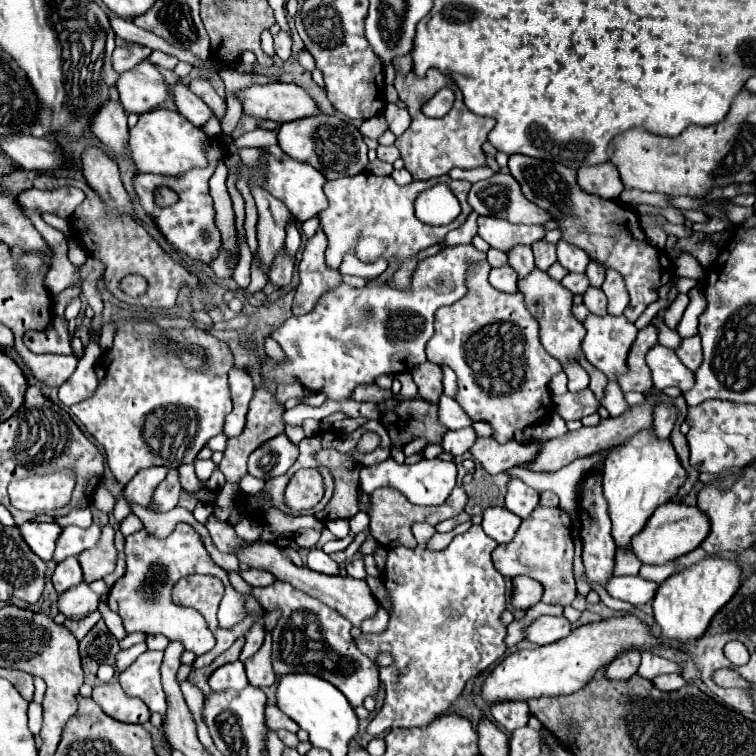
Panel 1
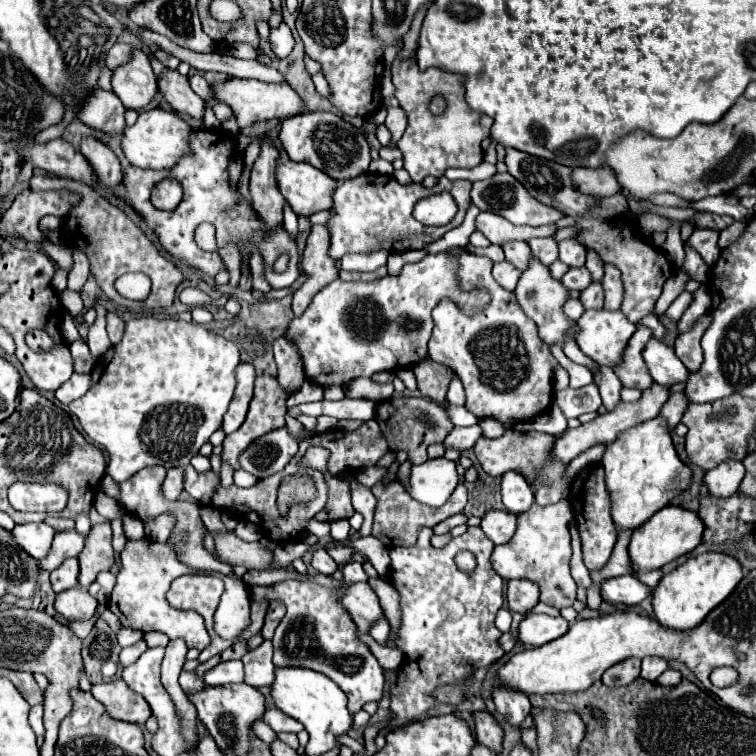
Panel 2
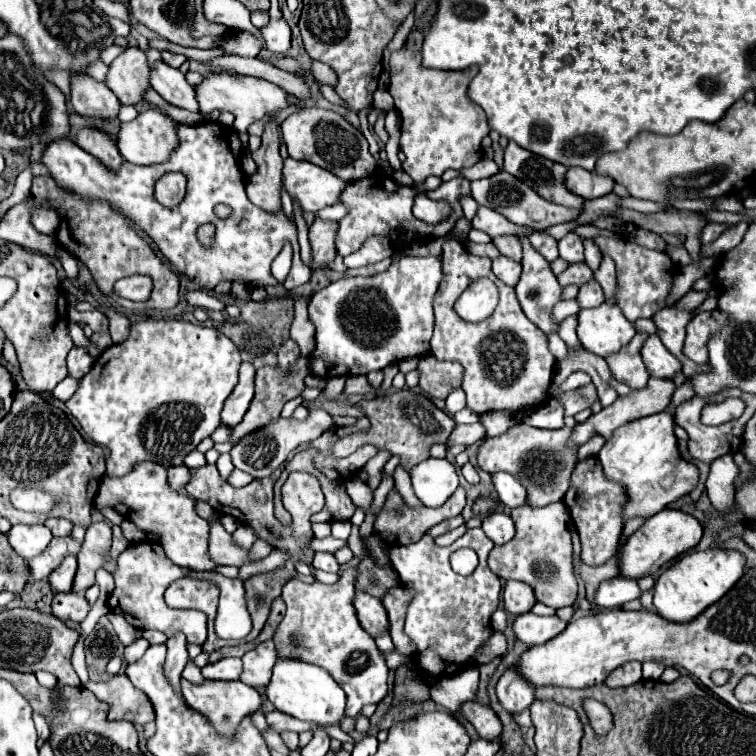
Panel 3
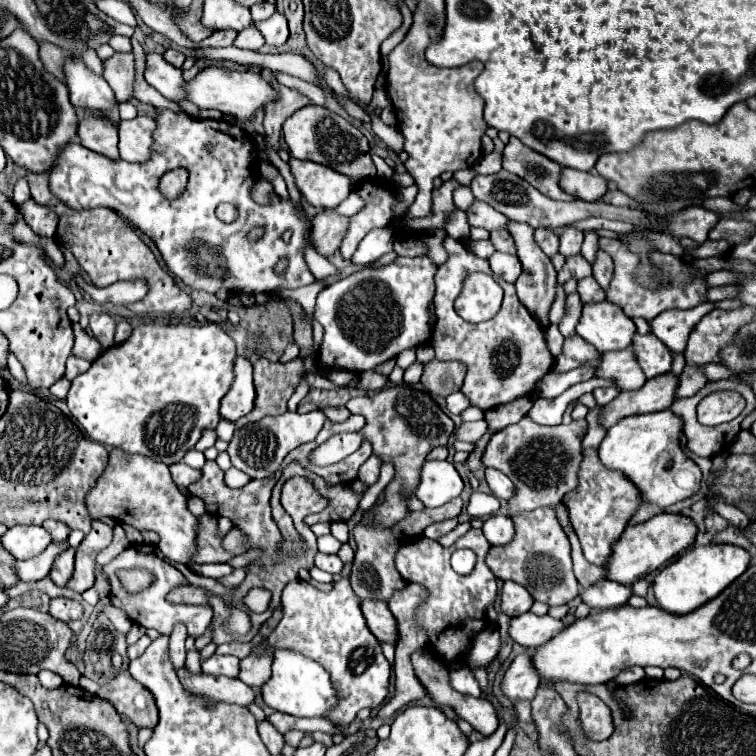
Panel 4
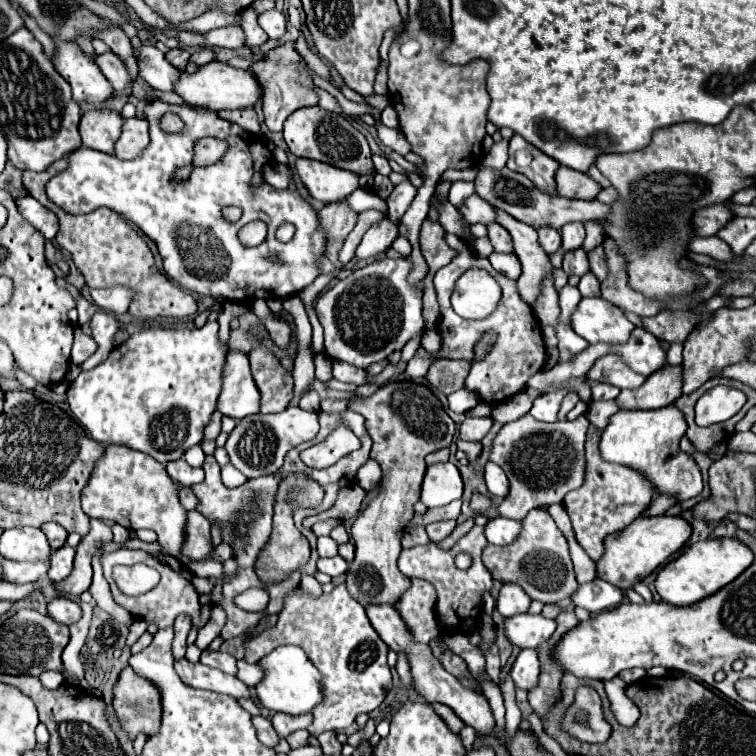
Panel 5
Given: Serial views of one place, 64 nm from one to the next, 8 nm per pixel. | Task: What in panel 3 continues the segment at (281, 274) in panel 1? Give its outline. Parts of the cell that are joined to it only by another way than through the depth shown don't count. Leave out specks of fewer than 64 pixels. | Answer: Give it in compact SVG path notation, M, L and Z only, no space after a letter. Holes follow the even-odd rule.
M220 122L188 126L180 124L178 128L180 146L172 152L170 160L154 166L136 166L122 162L120 170L114 174L106 170L94 156L80 150L80 146L68 138L58 138L42 152L40 164L44 164L52 178L70 188L84 198L106 200L112 206L120 208L130 220L134 220L160 248L160 252L170 260L170 264L184 276L196 280L204 288L214 288L220 280L240 280L250 286L278 284L270 274L270 264L282 250L284 242L292 244L294 250L294 270L284 280L284 288L296 288L310 280L310 268L300 260L300 248L296 240L296 226L284 216L284 212L268 214L256 208L246 196L246 180L238 168L238 154L242 142L234 128L228 128ZM164 172L182 172L188 180L186 196L176 208L164 208L154 200L154 184ZM216 204L226 204L232 208L228 218L218 218L214 214ZM200 224L214 224L214 246L202 248L196 238Z

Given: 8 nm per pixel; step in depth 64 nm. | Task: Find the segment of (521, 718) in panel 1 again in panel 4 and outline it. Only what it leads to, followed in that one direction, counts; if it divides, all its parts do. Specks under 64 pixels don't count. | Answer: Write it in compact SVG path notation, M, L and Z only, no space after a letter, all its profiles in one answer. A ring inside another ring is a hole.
M530 652L516 656L502 678L502 692L512 704L524 700L530 702L532 696L536 696L536 690L540 686L540 676L532 670L532 662L528 656Z

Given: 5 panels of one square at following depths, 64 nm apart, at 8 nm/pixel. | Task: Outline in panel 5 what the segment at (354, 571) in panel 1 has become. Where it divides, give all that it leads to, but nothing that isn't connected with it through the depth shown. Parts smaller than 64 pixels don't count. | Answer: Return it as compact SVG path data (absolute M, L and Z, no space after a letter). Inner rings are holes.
M338 584L330 594L312 596L300 586L286 594L286 602L280 620L274 628L264 630L252 638L246 646L246 660L258 662L278 646L300 646L316 668L324 674L324 702L314 710L314 722L308 728L312 736L324 730L346 730L360 712L370 714L382 702L392 688L392 674L386 662L388 646L372 630L372 624L364 612L364 606L356 602L346 584ZM376 642L376 652L374 652Z

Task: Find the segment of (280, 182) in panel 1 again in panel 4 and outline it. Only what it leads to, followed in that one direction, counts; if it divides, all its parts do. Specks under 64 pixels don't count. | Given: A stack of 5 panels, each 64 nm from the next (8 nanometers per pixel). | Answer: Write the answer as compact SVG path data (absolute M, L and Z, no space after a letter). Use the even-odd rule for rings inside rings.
M290 158L288 166L300 194L316 208L336 208L356 186L350 178L316 162Z

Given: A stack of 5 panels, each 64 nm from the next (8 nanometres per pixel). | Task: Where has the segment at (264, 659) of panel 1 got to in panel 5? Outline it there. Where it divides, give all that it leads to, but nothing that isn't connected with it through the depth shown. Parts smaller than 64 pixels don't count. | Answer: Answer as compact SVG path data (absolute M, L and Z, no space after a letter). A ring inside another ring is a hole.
M238 660L238 674L244 684L254 688L264 678L264 668L260 664L248 664L246 660Z

